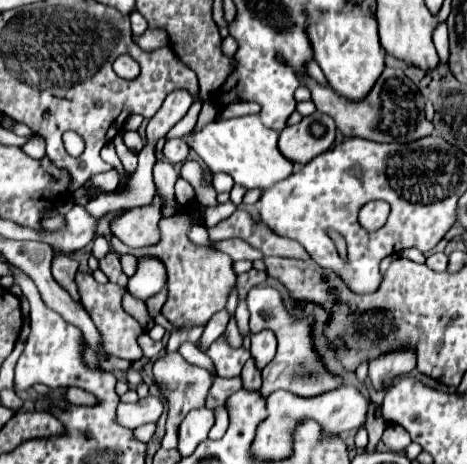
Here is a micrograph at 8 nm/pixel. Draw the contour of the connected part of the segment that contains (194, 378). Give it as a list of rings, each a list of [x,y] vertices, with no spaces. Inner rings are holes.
[[[178,352],[174,354],[166,354],[164,358],[154,362],[154,376],[160,384],[160,390],[164,394],[164,398],[170,402],[168,404],[168,420],[166,420],[166,436],[162,440],[162,448],[176,448],[178,446],[178,426],[182,422],[182,418],[194,410],[194,408],[204,408],[206,404],[206,394],[210,392],[210,384],[212,384],[212,376],[208,370],[194,366],[190,362],[186,362]]]

